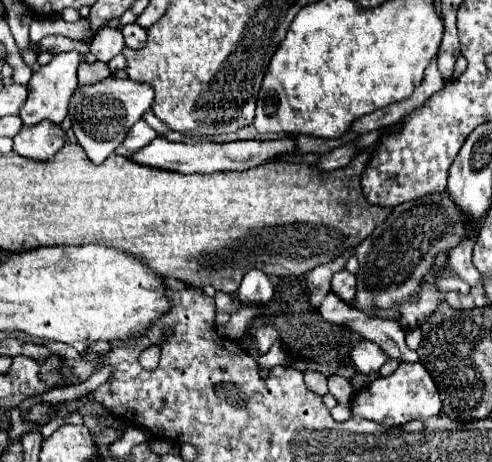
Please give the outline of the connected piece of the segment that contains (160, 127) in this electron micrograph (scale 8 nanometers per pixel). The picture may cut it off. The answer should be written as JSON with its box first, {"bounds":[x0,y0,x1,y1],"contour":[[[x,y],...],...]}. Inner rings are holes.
{"bounds":[143,110,170,136],"contour":[[[147,110],[143,115],[144,120],[157,132],[158,135],[164,136],[170,128],[160,121],[152,110]]]}

